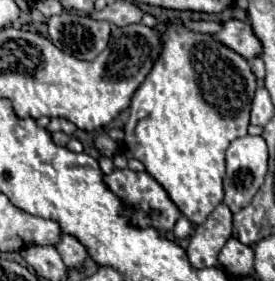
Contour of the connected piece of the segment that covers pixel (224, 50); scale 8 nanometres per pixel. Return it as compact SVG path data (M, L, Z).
M179 19L167 21L165 23L165 31L159 35L159 43L161 43L161 51L159 57L153 65L153 69L149 71L149 75L145 77L145 81L139 85L139 89L135 91L133 99L131 99L131 107L129 107L129 121L125 123L125 143L127 143L127 157L135 157L139 159L145 167L147 173L169 193L171 201L181 209L181 213L191 219L191 223L199 225L203 223L203 219L209 217L209 213L223 201L223 175L225 175L225 151L229 147L231 141L235 141L237 137L247 135L247 127L249 127L249 109L251 109L251 101L257 89L257 77L251 71L251 65L247 63L247 59L243 59L239 53L235 53L233 49L229 49L227 45L219 43L211 33L197 33L197 31L189 31Z

